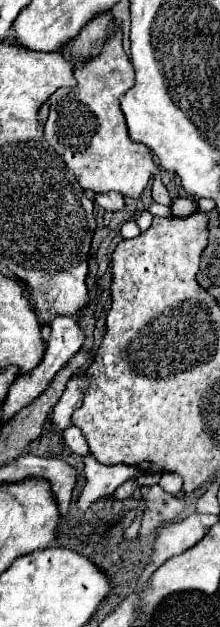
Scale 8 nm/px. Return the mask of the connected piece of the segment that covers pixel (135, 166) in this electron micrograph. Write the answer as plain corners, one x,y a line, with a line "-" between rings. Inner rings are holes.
116,20
108,30
108,38
100,54
92,60
76,62
74,76
74,88
58,88
50,96
50,116
44,124
44,138
76,174
84,190
92,190
96,194
114,190
124,196
138,198
156,166
150,150
144,144
130,140
126,120
120,110
120,98
134,84
134,68
122,50
122,28

